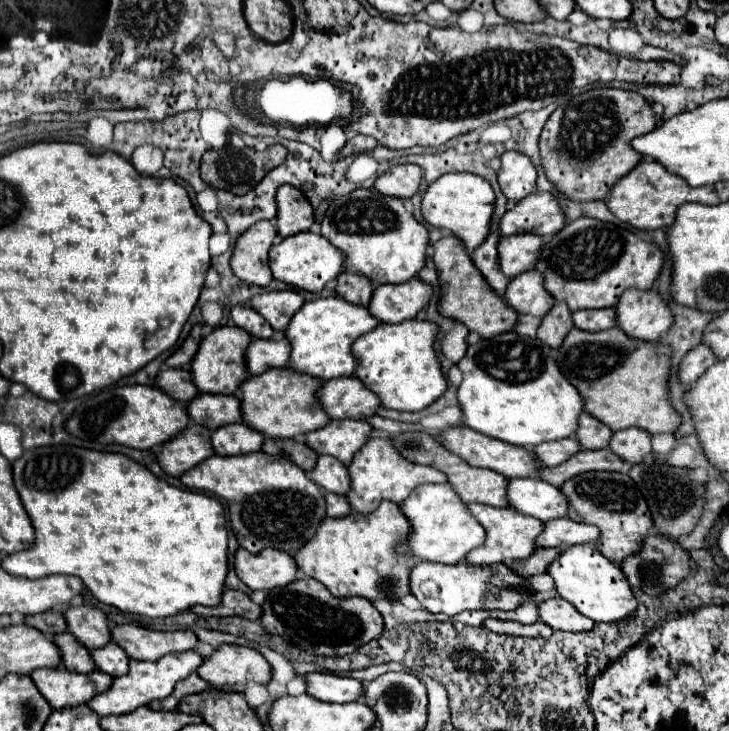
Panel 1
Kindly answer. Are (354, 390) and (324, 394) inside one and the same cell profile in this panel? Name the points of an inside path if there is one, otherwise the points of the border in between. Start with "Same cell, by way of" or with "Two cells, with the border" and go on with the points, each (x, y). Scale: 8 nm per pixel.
Same cell, by way of (331, 388)

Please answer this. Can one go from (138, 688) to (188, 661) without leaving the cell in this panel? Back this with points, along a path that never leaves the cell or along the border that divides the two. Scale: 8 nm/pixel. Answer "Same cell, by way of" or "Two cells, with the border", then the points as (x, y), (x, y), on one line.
Same cell, by way of (180, 669)

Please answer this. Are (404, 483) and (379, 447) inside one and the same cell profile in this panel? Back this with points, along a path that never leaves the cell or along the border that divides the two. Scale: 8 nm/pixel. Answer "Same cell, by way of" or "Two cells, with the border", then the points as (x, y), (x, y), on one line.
Same cell, by way of (394, 463)

